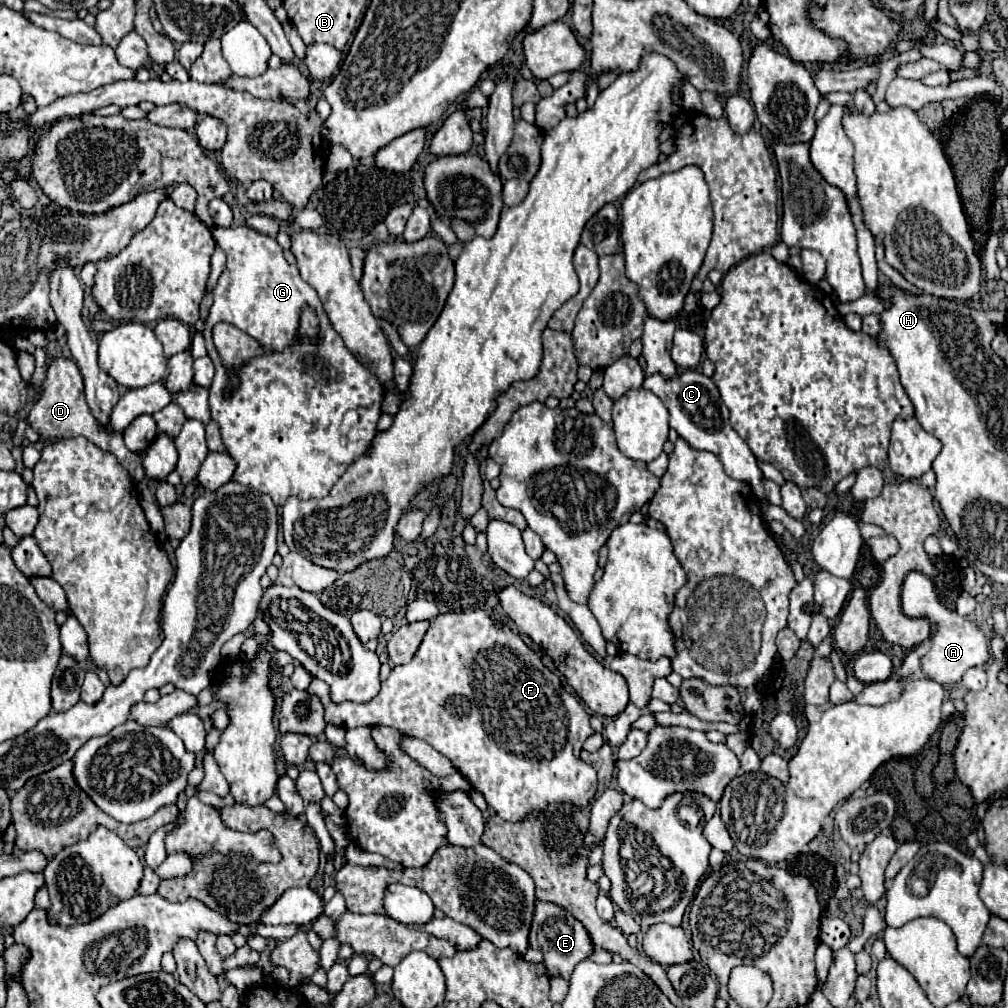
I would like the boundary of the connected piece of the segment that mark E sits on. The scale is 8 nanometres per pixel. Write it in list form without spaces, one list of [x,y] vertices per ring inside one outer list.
[[[536,901],[534,919],[530,927],[530,947],[542,951],[548,973],[560,975],[564,979],[568,979],[574,967],[592,953],[592,941],[588,939],[588,933],[582,927],[582,923],[574,919],[570,913],[566,913],[564,909],[560,909],[558,905],[542,903],[542,901]]]

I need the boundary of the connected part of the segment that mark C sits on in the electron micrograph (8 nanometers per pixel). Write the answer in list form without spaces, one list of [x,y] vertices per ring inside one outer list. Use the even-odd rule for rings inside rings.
[[[682,371],[676,379],[670,379],[670,381],[660,379],[660,375],[652,375],[644,379],[644,387],[650,389],[654,395],[658,395],[660,401],[666,405],[670,413],[670,427],[682,439],[686,439],[694,449],[714,453],[722,461],[726,473],[732,479],[748,483],[754,495],[758,499],[764,499],[764,485],[762,485],[764,475],[758,467],[758,461],[752,455],[746,441],[730,425],[730,411],[720,399],[720,393],[710,377],[702,375],[700,371]]]

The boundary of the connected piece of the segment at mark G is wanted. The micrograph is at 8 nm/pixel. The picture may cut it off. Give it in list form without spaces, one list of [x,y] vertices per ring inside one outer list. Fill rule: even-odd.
[[[214,227],[212,235],[216,245],[224,249],[228,261],[212,291],[214,303],[202,333],[206,339],[208,355],[216,367],[214,383],[210,387],[212,419],[220,425],[224,447],[238,465],[234,471],[234,481],[252,487],[254,491],[268,493],[276,505],[284,505],[288,497],[322,499],[330,493],[332,485],[342,477],[346,467],[368,449],[372,437],[378,433],[376,423],[382,413],[380,407],[384,399],[384,385],[348,351],[340,335],[332,329],[316,291],[306,281],[302,281],[294,265],[286,263],[282,247],[272,237],[262,235],[250,227]],[[308,307],[314,309],[320,317],[320,333],[312,341],[296,339],[300,315]],[[218,321],[226,321],[238,327],[266,349],[264,355],[246,361],[234,371],[238,375],[236,389],[230,387],[230,371],[222,365],[212,343],[212,327]]]

